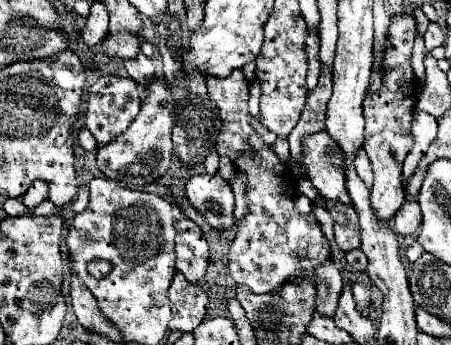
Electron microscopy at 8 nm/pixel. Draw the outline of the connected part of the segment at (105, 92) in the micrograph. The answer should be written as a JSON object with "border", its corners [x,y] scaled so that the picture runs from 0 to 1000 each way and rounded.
{"border":[[[228,220],[211,232],[211,243],[197,255],[193,284],[193,325],[188,325],[188,365],[211,394],[220,423],[233,423],[255,394],[273,388],[286,359],[304,342],[313,313],[313,272],[295,226],[268,226],[268,220]]]}

